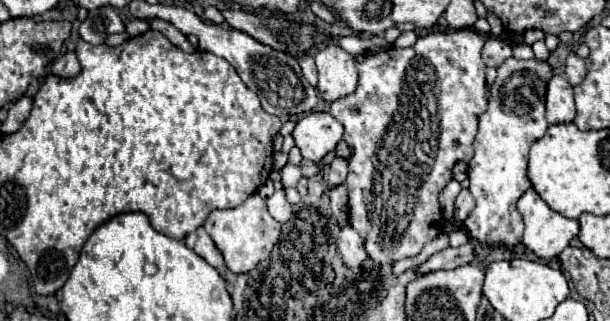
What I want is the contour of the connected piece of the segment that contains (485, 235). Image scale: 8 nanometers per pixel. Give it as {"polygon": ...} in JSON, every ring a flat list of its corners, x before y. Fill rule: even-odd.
{"polygon":[[507,59,499,75,491,85,491,97,487,111,479,117,479,131,475,137,475,155,469,163,469,191,475,197,475,209,467,217,465,231,475,239,477,259,483,259,491,245,517,245,523,235,523,219,519,211,515,211,515,203,531,181,527,177,529,149,531,143,541,139,547,131,543,95,547,87,547,79,551,77,551,67,545,61,529,59,517,61]]}

